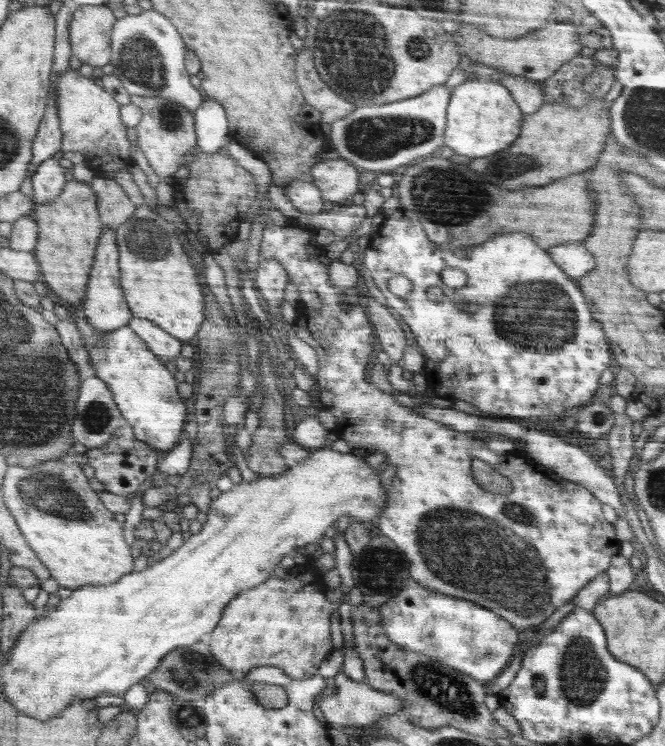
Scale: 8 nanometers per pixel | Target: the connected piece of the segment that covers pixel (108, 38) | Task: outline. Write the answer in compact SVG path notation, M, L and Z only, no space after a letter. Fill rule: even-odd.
M82 5L71 15L69 41L73 55L83 63L102 68L113 59L113 30L118 22L115 6Z

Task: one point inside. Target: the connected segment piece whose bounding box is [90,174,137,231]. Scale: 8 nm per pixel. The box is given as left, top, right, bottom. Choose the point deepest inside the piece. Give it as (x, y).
(114, 207)

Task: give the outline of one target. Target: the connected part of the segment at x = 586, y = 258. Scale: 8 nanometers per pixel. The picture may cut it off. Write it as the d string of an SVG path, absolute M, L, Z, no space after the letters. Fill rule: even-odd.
M565 243L548 249L553 261L565 269L566 275L579 280L596 270L597 260L582 243Z

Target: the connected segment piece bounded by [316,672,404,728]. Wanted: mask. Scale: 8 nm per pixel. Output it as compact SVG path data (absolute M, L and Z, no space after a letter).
M341 672L334 678L334 683L334 691L322 694L316 702L320 714L331 726L338 725L350 728L372 726L384 715L400 714L401 708L404 708L404 701L401 698L373 689L366 682L354 681Z

